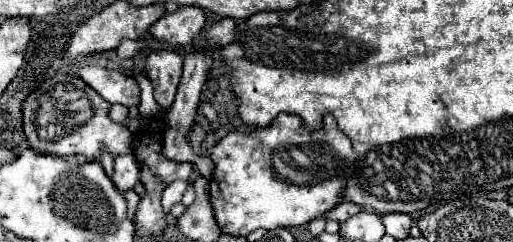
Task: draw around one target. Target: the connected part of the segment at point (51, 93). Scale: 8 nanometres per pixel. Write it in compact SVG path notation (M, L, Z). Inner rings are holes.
M59 73L47 79L23 103L23 129L31 149L37 153L51 153L57 157L85 155L87 161L101 161L103 151L113 157L131 153L133 135L121 123L109 119L109 107L111 105L83 79ZM41 131L45 131L45 139L41 139Z

